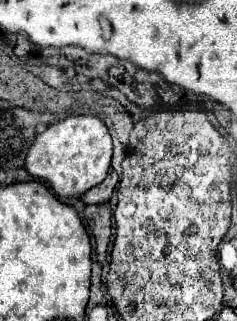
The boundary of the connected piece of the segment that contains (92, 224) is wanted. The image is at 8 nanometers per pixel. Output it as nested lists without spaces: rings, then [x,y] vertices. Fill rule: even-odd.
[[[108,203],[102,205],[92,205],[84,209],[84,217],[86,223],[90,227],[90,231],[96,235],[96,255],[100,265],[106,265],[106,249],[110,243],[110,235],[112,235],[112,211]]]

